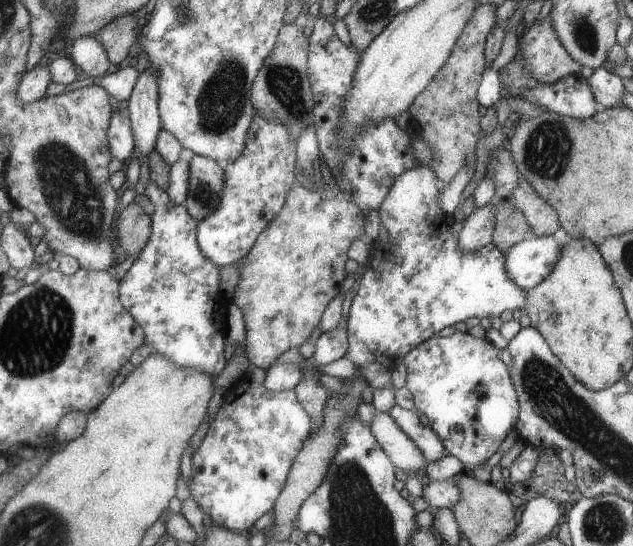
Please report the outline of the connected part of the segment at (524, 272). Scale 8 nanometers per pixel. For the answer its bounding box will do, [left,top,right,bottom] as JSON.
[504,235,564,291]

